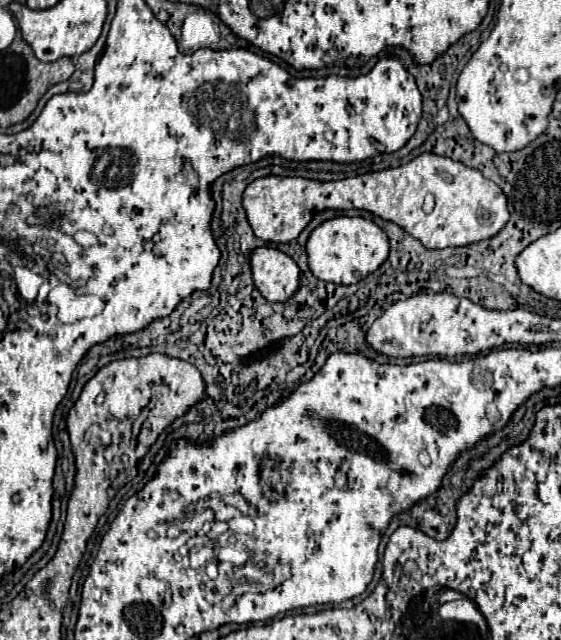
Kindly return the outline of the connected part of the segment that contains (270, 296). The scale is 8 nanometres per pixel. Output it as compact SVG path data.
M257 247L249 255L255 287L271 303L285 303L299 289L297 263L275 247Z

